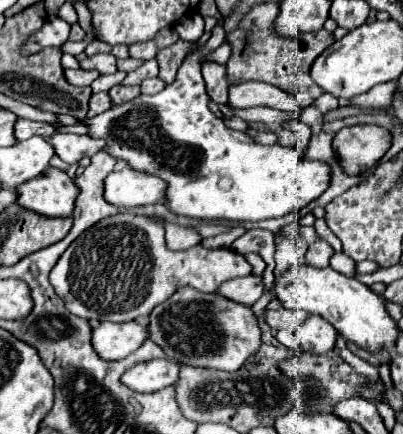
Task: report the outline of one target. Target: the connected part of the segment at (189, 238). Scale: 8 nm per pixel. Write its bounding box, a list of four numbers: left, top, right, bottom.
[149,216,201,250]

